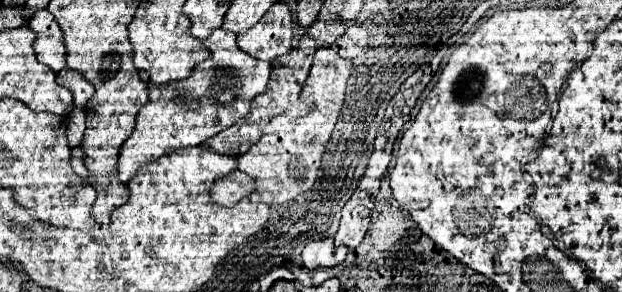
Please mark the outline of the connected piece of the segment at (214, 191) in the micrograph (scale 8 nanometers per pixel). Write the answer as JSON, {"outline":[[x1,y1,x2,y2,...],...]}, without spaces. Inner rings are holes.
{"outline":[[231,171,229,175,225,175,225,179,217,179,217,183,213,183,209,195,213,199,213,203,223,205,223,207,233,207,239,199,247,197,253,191,255,179,245,175,243,171]]}

